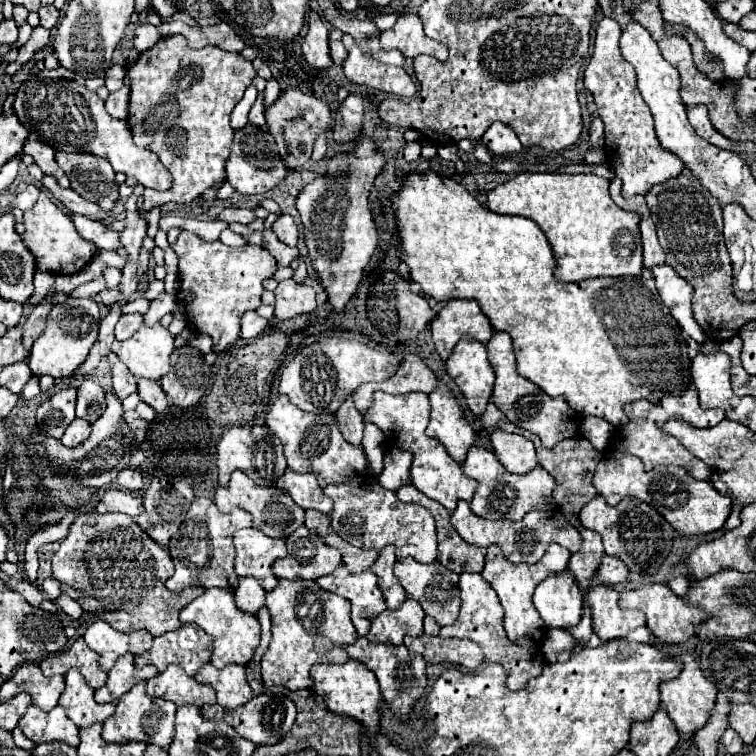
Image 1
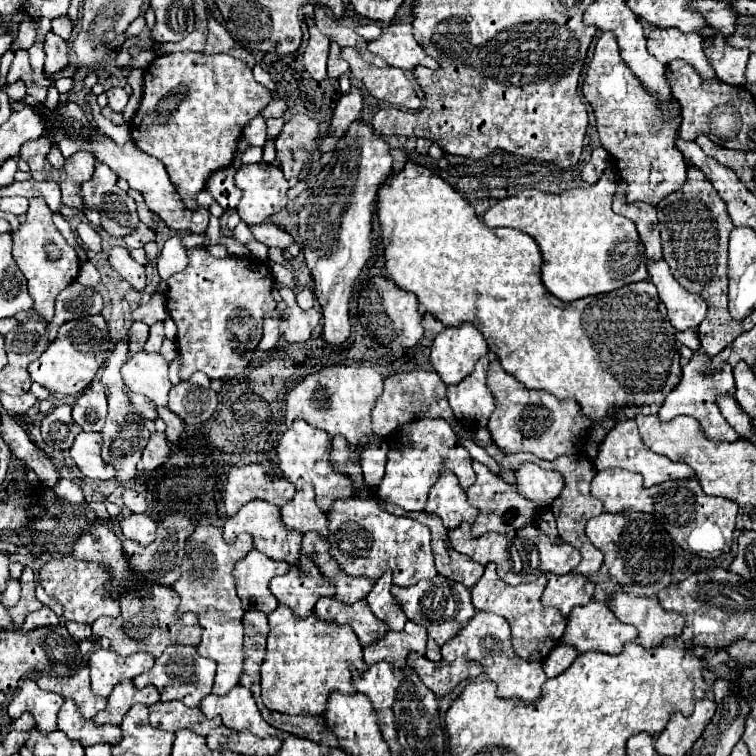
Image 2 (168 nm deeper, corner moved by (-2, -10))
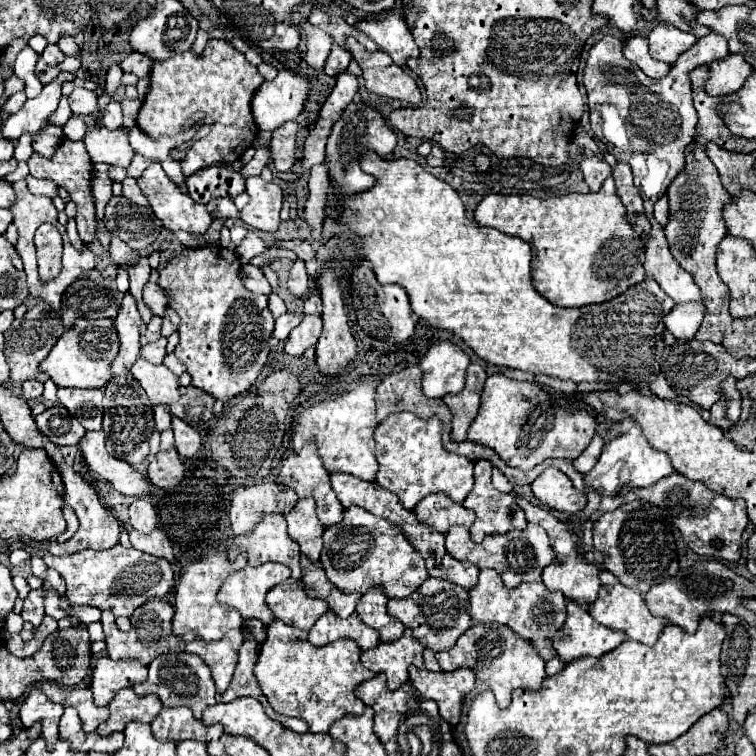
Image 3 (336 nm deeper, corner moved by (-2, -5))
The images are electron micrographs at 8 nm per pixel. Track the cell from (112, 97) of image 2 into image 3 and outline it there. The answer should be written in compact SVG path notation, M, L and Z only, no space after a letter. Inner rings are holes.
M112 100L106 110L102 112L102 122L108 130L116 130L116 128L122 128L122 108L120 108L120 102Z

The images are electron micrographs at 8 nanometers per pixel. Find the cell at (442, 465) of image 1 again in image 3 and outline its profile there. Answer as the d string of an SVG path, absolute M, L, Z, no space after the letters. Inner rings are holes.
M446 494L426 496L424 500L418 502L414 514L416 514L418 522L432 526L440 534L446 534L448 528L454 524L470 528L474 522L474 512L466 510L462 504L450 502L450 498L446 498Z

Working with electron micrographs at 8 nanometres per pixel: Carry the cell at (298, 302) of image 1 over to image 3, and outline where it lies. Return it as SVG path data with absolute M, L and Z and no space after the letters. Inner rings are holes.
M306 316L304 320L290 332L288 340L286 340L286 354L290 356L302 356L310 346L314 346L318 342L322 334L322 320L320 316Z

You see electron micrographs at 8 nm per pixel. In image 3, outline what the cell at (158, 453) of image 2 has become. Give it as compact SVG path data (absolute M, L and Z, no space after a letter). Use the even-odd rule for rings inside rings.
M176 450L158 452L150 462L148 478L152 480L154 486L158 486L166 492L180 486L184 480L184 464L182 464L180 456L176 454Z

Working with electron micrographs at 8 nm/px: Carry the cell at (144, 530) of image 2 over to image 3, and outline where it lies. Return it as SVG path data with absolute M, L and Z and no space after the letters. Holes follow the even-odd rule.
M160 528L154 530L150 536L132 530L130 532L130 544L136 550L140 550L140 552L146 552L146 554L152 554L152 556L158 556L158 558L164 558L168 562L174 562L170 540L168 540L168 536Z

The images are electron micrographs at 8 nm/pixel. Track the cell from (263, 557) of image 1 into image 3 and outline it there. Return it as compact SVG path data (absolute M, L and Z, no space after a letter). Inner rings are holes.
M262 564L246 566L244 570L232 574L218 592L218 602L232 606L240 612L244 620L260 620L268 626L274 616L266 606L266 592L290 578L290 568L282 564Z

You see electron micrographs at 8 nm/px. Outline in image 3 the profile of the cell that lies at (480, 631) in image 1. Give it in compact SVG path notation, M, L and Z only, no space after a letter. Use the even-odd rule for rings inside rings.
M474 624L472 628L466 630L466 634L462 634L462 638L458 638L454 648L438 652L436 660L440 664L440 670L444 672L470 668L480 680L480 684L494 692L500 708L510 706L512 690L520 686L538 690L538 686L542 686L542 680L546 678L544 660L538 656L536 648L518 634L514 634L512 630L508 630L506 626L494 626L494 624Z

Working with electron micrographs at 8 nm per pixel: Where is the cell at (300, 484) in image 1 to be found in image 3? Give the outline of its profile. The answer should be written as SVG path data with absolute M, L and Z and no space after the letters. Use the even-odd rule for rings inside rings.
M314 498L300 500L288 514L288 534L294 542L298 542L300 552L308 556L312 562L318 562L322 550L322 532L324 526L316 518Z

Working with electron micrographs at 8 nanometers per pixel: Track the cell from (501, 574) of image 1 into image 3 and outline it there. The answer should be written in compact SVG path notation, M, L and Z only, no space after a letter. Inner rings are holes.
M486 568L480 572L478 584L470 590L470 616L474 622L496 622L508 626L532 646L536 646L538 654L544 660L550 660L556 656L556 650L552 648L552 636L566 622L566 598L562 596L562 592L550 592L540 582L526 582L514 590L508 590L500 580L500 574Z

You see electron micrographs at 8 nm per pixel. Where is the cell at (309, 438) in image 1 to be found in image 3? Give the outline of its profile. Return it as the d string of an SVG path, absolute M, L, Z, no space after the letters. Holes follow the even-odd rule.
M308 442L298 454L292 454L288 460L284 460L276 482L280 486L292 488L298 494L298 498L314 498L316 506L318 506L318 520L322 522L324 528L342 522L342 512L344 512L342 504L338 502L336 494L334 494L334 490L330 486L330 476L326 474L324 466L322 466L322 460L318 458L318 450L316 450L314 442Z

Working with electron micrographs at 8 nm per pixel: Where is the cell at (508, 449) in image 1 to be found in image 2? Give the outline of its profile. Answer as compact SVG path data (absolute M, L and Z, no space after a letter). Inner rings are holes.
M522 463L516 471L516 489L526 497L534 499L538 505L550 505L554 497L558 497L558 491L562 489L562 477L558 477L558 471L546 471L538 467L536 463Z

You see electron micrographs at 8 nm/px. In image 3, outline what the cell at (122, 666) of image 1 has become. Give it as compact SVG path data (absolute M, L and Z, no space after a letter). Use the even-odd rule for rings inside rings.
M126 688L116 694L114 702L110 702L108 708L110 708L110 720L98 726L96 730L100 736L122 732L130 722L152 724L162 710L162 702L158 702L158 698L154 698L152 694L146 698L138 698L138 694L134 694L132 688Z

